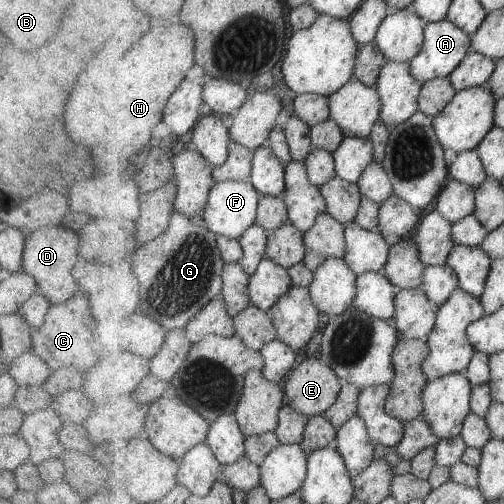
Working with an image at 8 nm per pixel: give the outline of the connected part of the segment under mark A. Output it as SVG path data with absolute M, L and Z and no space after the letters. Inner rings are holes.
M447 19L429 23L428 27L425 28L424 47L410 62L413 76L422 84L436 78L448 78L453 71L457 70L457 66L465 60L465 56L472 51L472 42L469 32L465 32L463 28L459 28L457 24L453 24Z

